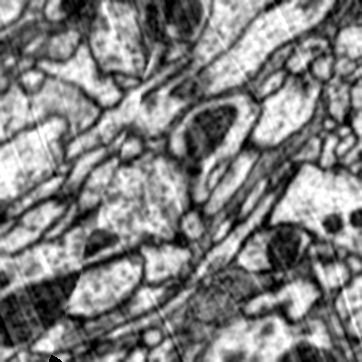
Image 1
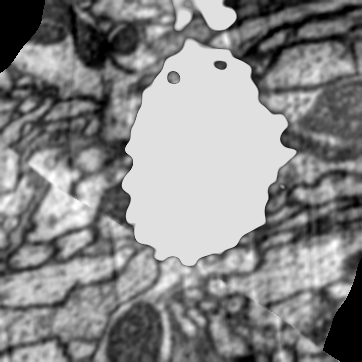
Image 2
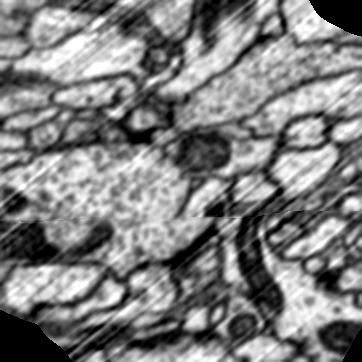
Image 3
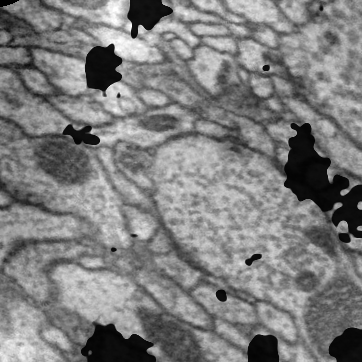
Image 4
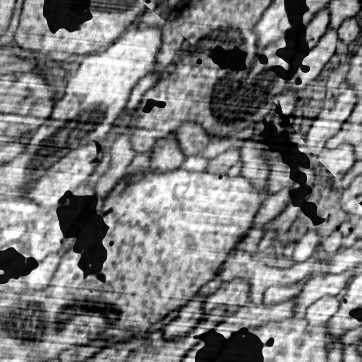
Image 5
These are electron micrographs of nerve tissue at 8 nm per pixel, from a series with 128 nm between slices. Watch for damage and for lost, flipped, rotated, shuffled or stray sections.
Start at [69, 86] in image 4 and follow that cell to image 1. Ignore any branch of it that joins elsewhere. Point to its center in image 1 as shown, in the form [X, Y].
[284, 113]

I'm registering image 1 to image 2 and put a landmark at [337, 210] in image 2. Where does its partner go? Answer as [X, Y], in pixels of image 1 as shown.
[0, 229]

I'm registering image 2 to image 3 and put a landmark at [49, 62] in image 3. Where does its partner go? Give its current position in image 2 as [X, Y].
[283, 284]

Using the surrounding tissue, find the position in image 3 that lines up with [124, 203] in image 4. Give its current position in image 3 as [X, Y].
[180, 121]

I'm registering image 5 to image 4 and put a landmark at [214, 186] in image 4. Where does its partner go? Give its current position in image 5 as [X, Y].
[183, 228]

